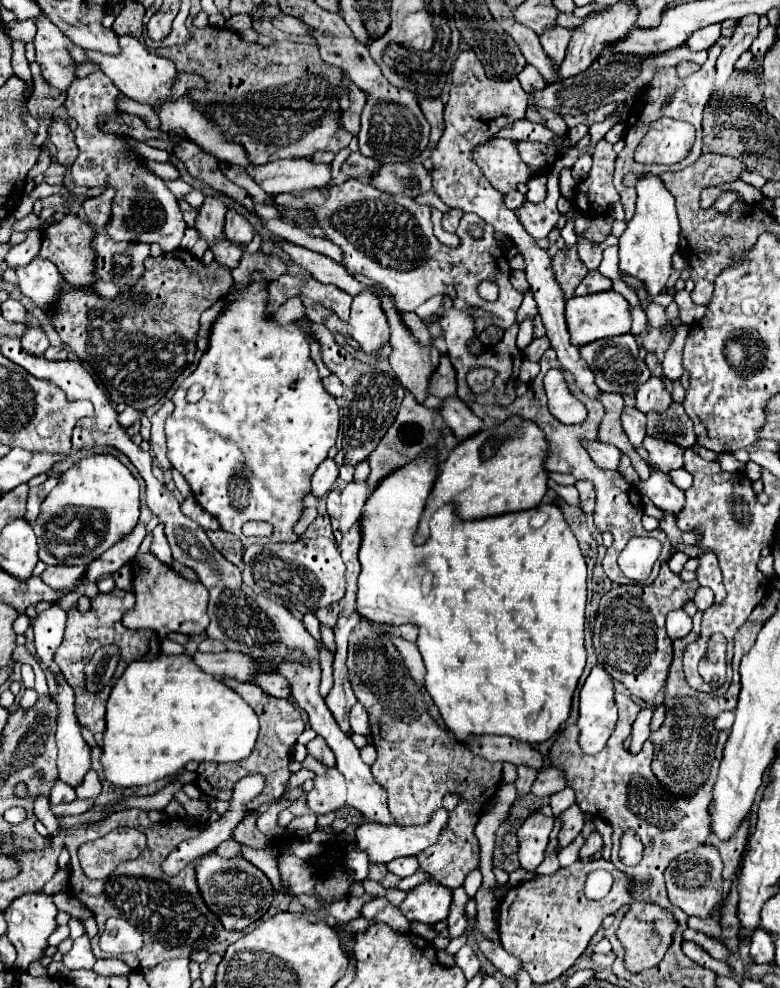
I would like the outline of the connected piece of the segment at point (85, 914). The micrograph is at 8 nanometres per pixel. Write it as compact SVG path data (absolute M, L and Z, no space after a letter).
M59 892L52 895L54 904L58 911L69 913L72 917L84 921L92 916L92 912L84 907L82 903L74 896L66 892Z

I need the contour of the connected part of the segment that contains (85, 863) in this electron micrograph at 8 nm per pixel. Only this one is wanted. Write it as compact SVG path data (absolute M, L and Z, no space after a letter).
M128 827L110 831L108 835L84 843L80 847L80 865L90 879L106 879L120 863L140 857L146 837Z

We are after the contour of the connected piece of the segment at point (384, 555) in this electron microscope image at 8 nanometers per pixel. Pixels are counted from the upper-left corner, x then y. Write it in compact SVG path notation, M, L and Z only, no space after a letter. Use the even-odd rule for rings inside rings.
M426 449L420 457L410 461L408 465L402 465L400 469L394 469L388 473L376 489L368 495L364 509L362 509L362 521L360 521L360 577L358 577L358 613L370 621L378 623L390 623L390 625L402 625L402 623L414 623L420 629L418 635L418 651L422 653L424 665L426 665L426 689L436 701L446 725L456 733L458 739L464 739L468 733L494 733L494 735L510 735L520 741L526 741L530 745L536 745L540 741L546 741L554 735L554 731L568 719L572 695L578 685L578 679L586 665L586 651L584 651L584 607L586 607L586 559L578 547L578 541L574 533L568 529L568 523L564 515L560 513L560 507L554 503L542 503L528 511L516 511L516 513L504 513L496 517L484 517L474 521L464 521L456 515L456 505L448 503L442 505L430 519L430 537L422 545L414 545L414 535L418 531L420 517L426 507L426 499L436 483L438 477L438 463L436 463L436 449ZM536 511L544 511L548 515L546 523L538 529L530 525L532 515Z

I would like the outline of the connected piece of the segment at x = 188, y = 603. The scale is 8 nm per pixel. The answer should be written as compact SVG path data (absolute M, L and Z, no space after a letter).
M152 551L136 553L134 561L130 561L130 567L134 573L132 591L136 595L136 605L122 617L122 623L127 629L152 629L160 637L168 635L170 631L186 635L200 635L206 631L208 589L200 581L184 579L170 565L158 561L158 557Z

